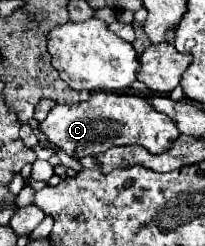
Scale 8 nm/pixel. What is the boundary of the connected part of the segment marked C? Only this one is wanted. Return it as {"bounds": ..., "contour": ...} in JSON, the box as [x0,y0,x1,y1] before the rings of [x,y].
{"bounds":[38,92,178,158],"contour":[[[92,92],[88,100],[76,102],[76,104],[56,104],[48,116],[38,126],[44,134],[50,146],[46,148],[46,154],[54,154],[56,148],[62,148],[68,156],[84,158],[84,156],[96,156],[112,146],[130,146],[138,144],[150,150],[150,154],[162,154],[166,152],[172,142],[178,138],[178,128],[166,114],[160,114],[154,110],[154,106],[136,94],[118,94],[118,92]]]}

